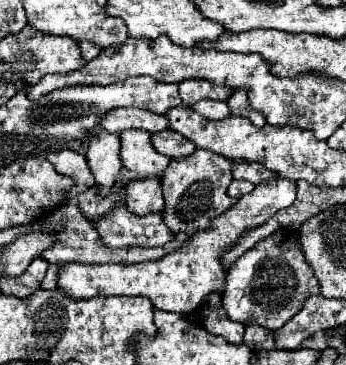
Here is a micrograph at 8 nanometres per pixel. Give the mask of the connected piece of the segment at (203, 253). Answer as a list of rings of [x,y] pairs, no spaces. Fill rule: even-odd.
[[[274,178],[270,182],[258,184],[250,194],[244,194],[232,210],[224,212],[216,218],[214,226],[204,230],[204,234],[196,234],[196,238],[188,238],[186,246],[164,256],[154,262],[140,264],[76,264],[62,262],[58,264],[56,286],[68,298],[88,300],[96,296],[146,296],[160,310],[170,310],[178,314],[190,314],[198,308],[198,304],[210,292],[224,290],[226,270],[220,264],[222,250],[232,246],[242,232],[264,224],[272,214],[290,206],[296,198],[296,182]]]

